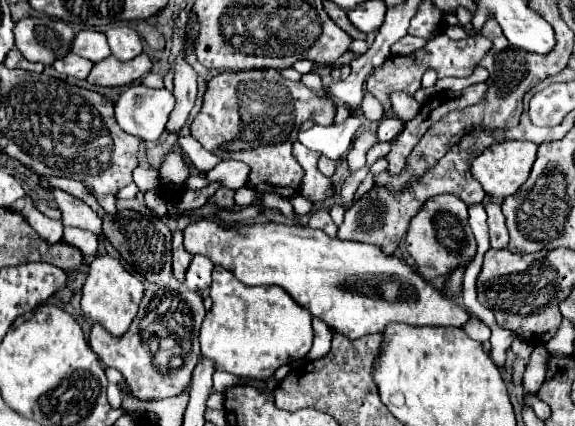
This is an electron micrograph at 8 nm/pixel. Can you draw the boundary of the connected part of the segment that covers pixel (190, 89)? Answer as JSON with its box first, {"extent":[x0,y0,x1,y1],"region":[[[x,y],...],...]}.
{"extent":[166,57,196,133],"region":[[[178,57],[172,67],[174,67],[176,107],[170,113],[166,131],[168,133],[178,133],[184,127],[184,123],[188,121],[188,115],[190,115],[190,111],[194,107],[194,101],[196,101],[196,73],[186,63],[184,57]]]}

